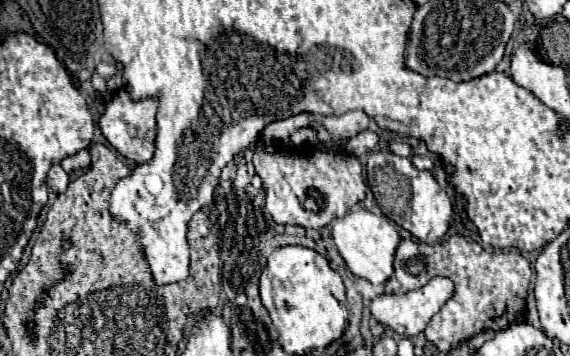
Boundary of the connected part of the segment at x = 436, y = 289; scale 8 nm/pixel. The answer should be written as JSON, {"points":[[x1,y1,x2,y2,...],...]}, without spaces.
{"points":[[435,276,431,278,425,286,413,290,413,292,407,292,407,294,399,294,399,296,389,296,389,294,379,294,369,310,373,314,373,318,377,322,381,322,383,326,389,326,391,330,395,330,397,334,405,336,405,338,411,338,411,336,417,336,419,332,425,330,425,326,429,324,429,320,439,312,439,308,453,296,453,282,445,276]]}

